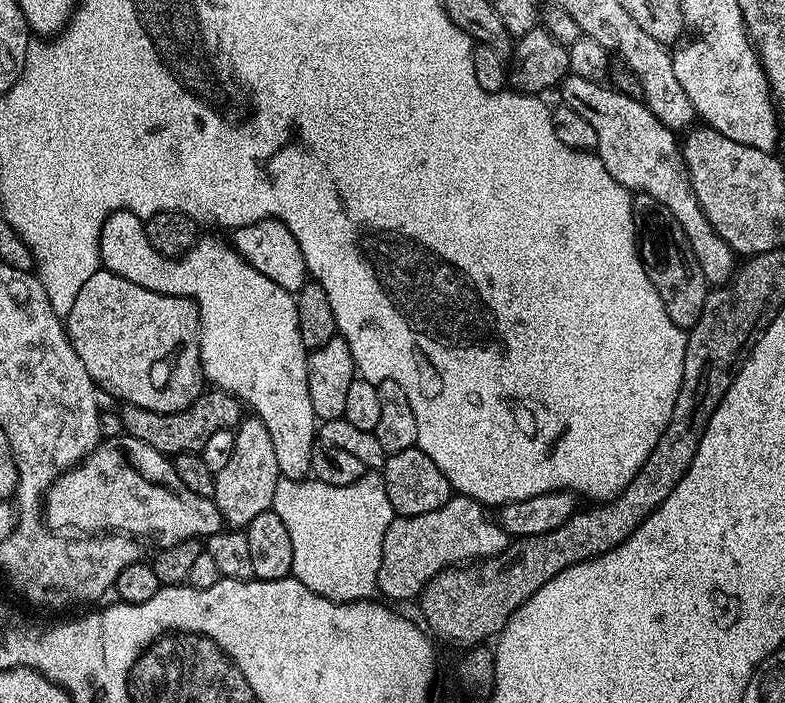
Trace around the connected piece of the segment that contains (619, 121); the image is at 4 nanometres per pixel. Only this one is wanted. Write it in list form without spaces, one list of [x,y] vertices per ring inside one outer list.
[[[568,74],[559,83],[558,91],[560,104],[570,106],[570,110],[582,114],[582,118],[594,126],[594,134],[598,134],[595,151],[606,170],[610,170],[610,178],[633,194],[643,194],[662,202],[662,206],[678,218],[678,226],[682,226],[686,234],[692,257],[698,266],[702,266],[702,274],[706,274],[709,285],[728,283],[738,267],[737,257],[732,247],[712,229],[698,198],[692,193],[677,133],[658,122],[643,99],[630,98],[607,83]]]

